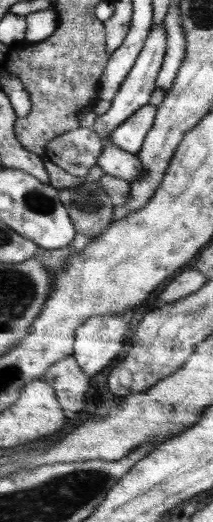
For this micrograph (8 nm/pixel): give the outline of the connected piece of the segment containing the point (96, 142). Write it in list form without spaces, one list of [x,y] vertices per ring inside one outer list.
[[[79,127],[58,135],[46,146],[45,158],[77,177],[85,177],[95,167],[105,143],[89,127]]]

